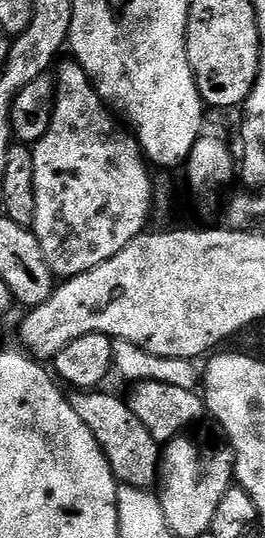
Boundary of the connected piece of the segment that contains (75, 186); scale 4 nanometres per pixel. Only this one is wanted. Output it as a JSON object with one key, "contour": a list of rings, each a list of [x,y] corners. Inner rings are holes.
{"contour":[[[74,61],[61,62],[55,68],[54,78],[56,80],[56,104],[54,105],[54,117],[50,117],[50,129],[46,129],[46,137],[42,137],[32,147],[32,156],[34,157],[34,198],[38,205],[38,213],[34,213],[32,227],[38,237],[38,245],[42,245],[42,257],[46,257],[46,265],[50,265],[53,276],[57,280],[72,279],[75,275],[86,273],[122,253],[130,241],[134,241],[138,236],[145,234],[148,223],[148,214],[154,208],[154,186],[152,187],[152,175],[150,164],[144,157],[140,149],[140,142],[137,141],[135,134],[127,126],[120,127],[121,120],[110,110],[107,103],[100,98],[99,93],[93,87],[86,69]]]}

